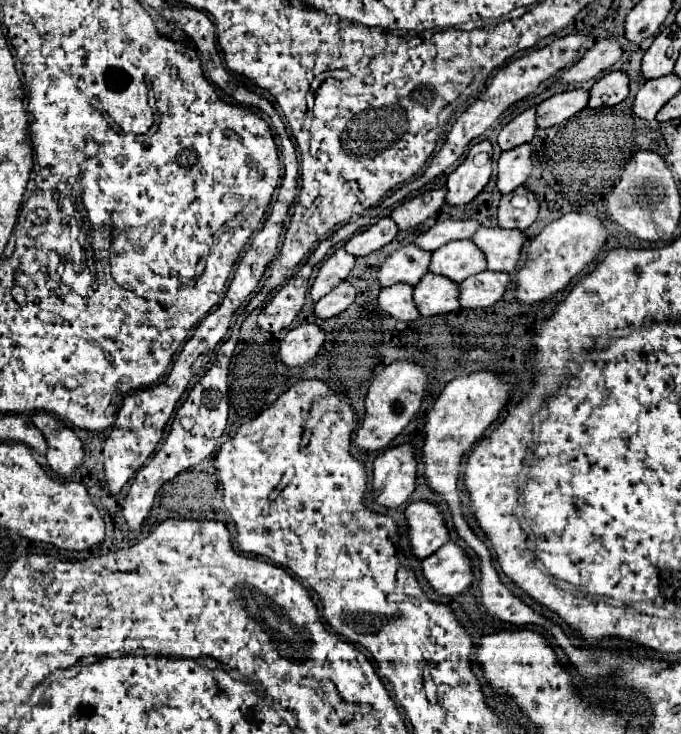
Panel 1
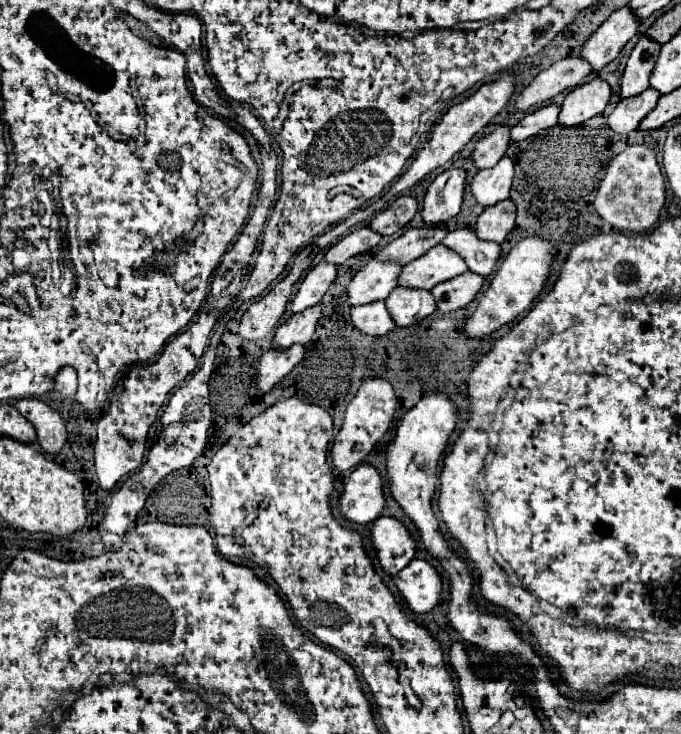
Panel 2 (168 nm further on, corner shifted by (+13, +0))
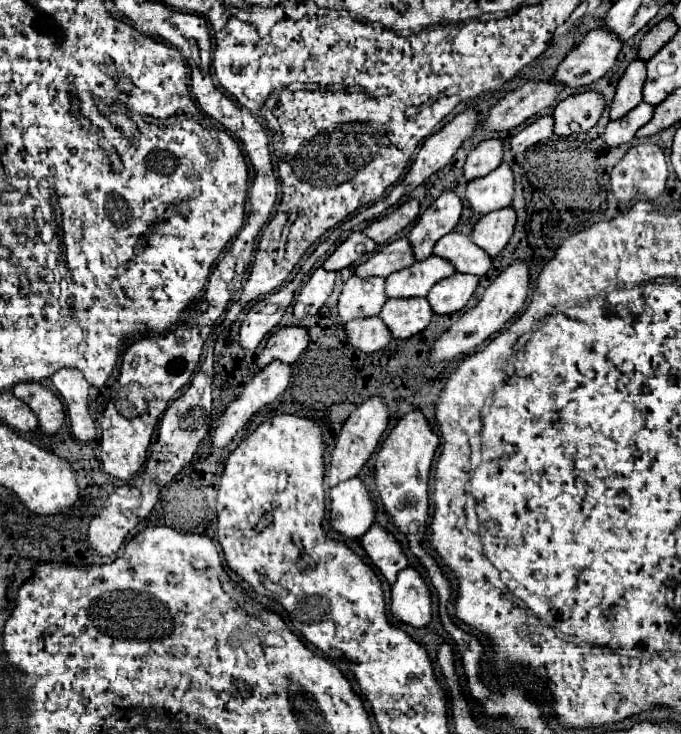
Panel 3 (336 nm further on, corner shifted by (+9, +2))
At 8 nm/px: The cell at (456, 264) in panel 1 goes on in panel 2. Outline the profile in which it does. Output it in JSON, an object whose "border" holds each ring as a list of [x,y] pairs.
{"border":[[[437,244],[423,258],[407,264],[397,280],[403,288],[431,290],[439,282],[451,280],[463,272],[467,272],[463,258],[459,258],[459,254],[455,254],[453,250],[447,250],[443,244]]]}

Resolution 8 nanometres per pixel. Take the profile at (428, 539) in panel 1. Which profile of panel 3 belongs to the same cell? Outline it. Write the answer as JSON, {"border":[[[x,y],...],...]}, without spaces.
{"border":[[[373,524],[361,538],[361,544],[371,562],[381,570],[381,574],[387,578],[389,584],[393,584],[397,574],[409,566],[409,560],[399,540],[381,524]]]}

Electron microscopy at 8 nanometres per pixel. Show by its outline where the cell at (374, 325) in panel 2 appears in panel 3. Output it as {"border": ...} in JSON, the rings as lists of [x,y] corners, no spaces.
{"border":[[[379,316],[367,320],[351,320],[345,324],[345,328],[353,348],[365,354],[383,350],[391,340],[391,332],[387,332],[387,326],[383,324],[383,320],[379,320]]]}

